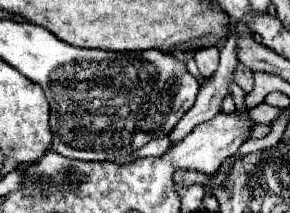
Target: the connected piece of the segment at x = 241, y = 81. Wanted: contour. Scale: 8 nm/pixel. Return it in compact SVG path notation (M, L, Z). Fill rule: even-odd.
M238 67L238 71L234 73L234 83L244 91L244 93L250 93L252 91L252 71L248 67Z

